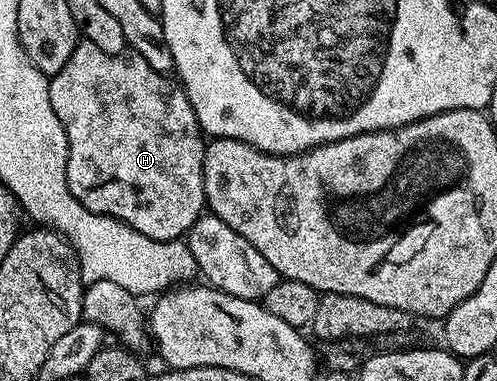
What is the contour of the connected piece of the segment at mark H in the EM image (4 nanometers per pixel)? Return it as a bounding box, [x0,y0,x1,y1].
[48,40,206,242]

